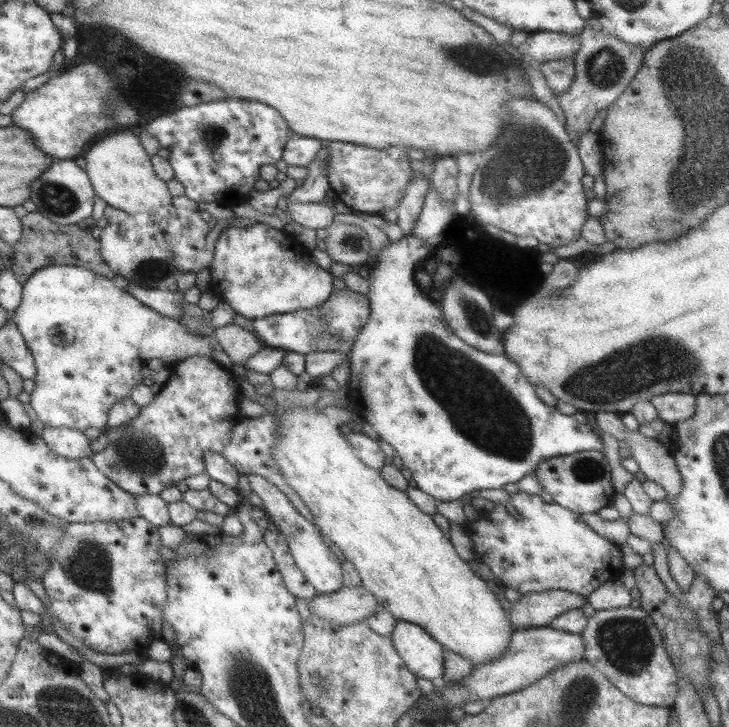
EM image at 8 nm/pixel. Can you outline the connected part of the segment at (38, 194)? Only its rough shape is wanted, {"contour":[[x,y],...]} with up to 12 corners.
{"contour":[[73,160],[31,181],[29,199],[55,224],[91,214],[94,190]]}

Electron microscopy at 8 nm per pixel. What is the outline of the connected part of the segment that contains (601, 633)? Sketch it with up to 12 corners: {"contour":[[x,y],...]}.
{"contour":[[641,608],[596,610],[583,660],[640,705],[671,707],[677,675]]}

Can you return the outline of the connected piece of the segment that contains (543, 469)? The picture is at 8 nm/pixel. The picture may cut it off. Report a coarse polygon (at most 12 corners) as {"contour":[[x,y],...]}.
{"contour":[[603,452],[543,459],[532,472],[577,515],[615,497]]}

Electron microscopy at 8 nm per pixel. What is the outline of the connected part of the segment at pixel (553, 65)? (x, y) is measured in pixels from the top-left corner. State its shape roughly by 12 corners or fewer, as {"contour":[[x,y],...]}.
{"contour":[[574,56],[540,63],[550,92],[559,98],[574,80]]}

